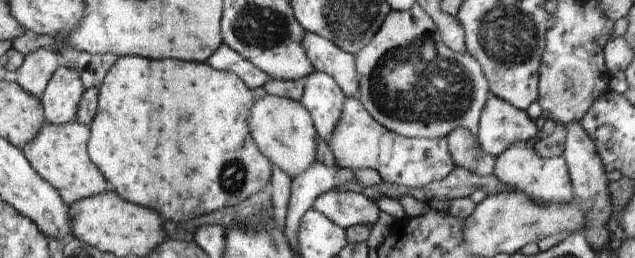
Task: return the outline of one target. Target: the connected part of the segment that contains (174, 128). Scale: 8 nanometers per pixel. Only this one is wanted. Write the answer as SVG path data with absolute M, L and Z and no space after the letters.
M117 57L99 88L96 115L90 123L90 160L118 195L129 203L160 212L165 220L182 222L236 206L250 195L257 195L270 181L273 169L249 131L254 97L244 83L240 76L214 70L208 62Z

